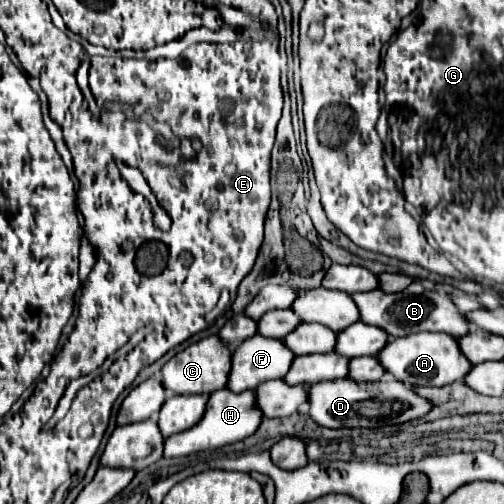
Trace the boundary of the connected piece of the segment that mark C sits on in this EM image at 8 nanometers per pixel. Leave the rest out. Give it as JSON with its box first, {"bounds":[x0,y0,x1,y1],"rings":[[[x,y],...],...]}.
{"bounds":[162,336,232,394],"rings":[[[210,336],[204,338],[196,344],[190,344],[186,350],[178,352],[164,368],[162,368],[162,384],[166,390],[172,390],[176,394],[202,394],[208,392],[212,394],[218,388],[226,388],[228,384],[228,374],[230,374],[230,356],[232,350],[230,346],[222,344],[218,340],[220,336]]]}

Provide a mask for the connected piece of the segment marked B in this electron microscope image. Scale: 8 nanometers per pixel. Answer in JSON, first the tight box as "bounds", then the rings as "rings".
{"bounds":[352,282,470,340],"rings":[[[414,282],[408,290],[398,294],[386,294],[382,290],[374,292],[358,292],[352,296],[354,302],[360,308],[360,318],[366,324],[380,326],[388,332],[390,340],[416,334],[416,332],[450,332],[450,336],[464,336],[470,328],[470,322],[466,316],[456,308],[452,298],[448,294],[440,294],[436,290],[426,290],[420,286],[420,282]]]}

